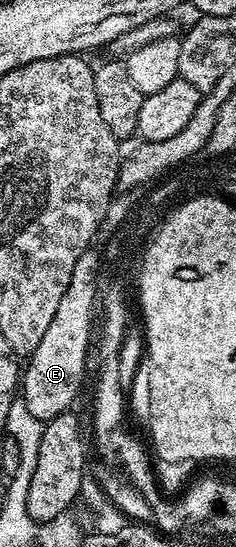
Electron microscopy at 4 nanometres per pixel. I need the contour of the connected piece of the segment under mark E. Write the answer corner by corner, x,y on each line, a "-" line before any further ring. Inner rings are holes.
90,251
79,255
75,263
75,271
71,271
71,283
67,283
67,291
63,291
63,299
59,302
59,311
55,311
55,319
51,319
51,327
43,335
39,347
27,358
26,367
23,369
23,376
19,381
19,393
35,419
46,422
55,419
61,413
68,413
74,408
73,400
81,389
81,380
85,377
85,365
89,357
89,330
93,325
95,316
95,287
97,271
102,265
103,257

